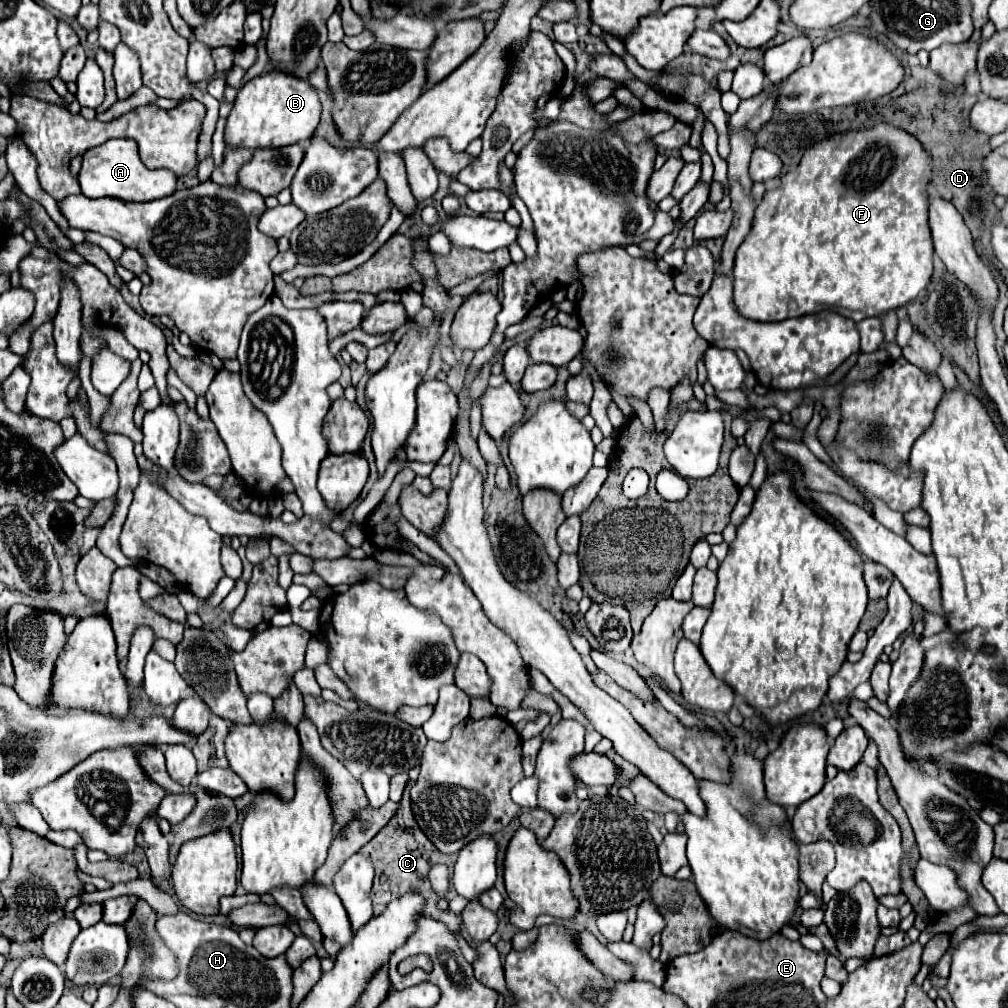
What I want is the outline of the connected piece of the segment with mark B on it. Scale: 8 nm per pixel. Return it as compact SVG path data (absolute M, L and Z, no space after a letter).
M267 71L239 89L225 123L225 145L249 149L287 147L311 139L319 123L319 115L321 103L317 91L307 81L279 71Z

